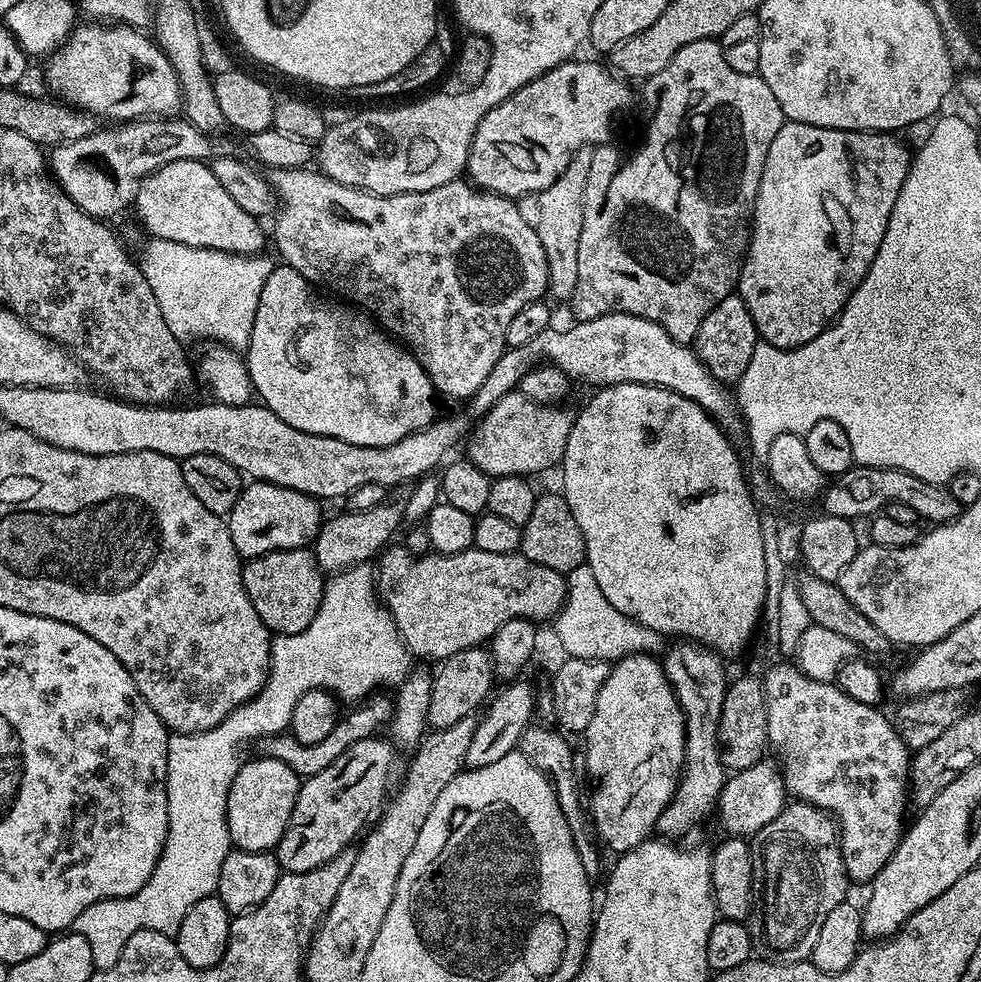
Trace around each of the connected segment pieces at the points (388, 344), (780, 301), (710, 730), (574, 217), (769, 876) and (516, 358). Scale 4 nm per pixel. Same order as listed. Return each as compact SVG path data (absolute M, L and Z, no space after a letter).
M286 263L273 267L266 286L262 286L262 298L258 298L258 310L254 314L254 330L246 349L246 363L255 395L264 407L278 414L282 422L294 426L294 430L338 438L354 446L385 448L432 423L437 415L438 396L416 357L367 312L319 294L324 295Z
M793 120L785 122L774 134L774 142L770 142L770 150L766 154L766 162L762 170L760 185L756 191L756 205L752 207L750 221L750 239L748 255L740 268L738 294L746 302L746 310L750 310L750 318L754 322L759 339L766 344L779 348L797 348L822 334L825 328L840 315L844 303L850 294L866 278L868 267L874 262L874 254L878 254L878 246L882 246L882 234L886 234L886 226L890 222L890 210L894 210L894 202L898 198L898 190L902 190L902 182L906 182L908 167L912 165L913 153L895 135L886 132L851 132L850 130L834 130L822 126L810 126Z
M673 644L676 645L668 653L663 653L662 663L668 685L672 687L684 716L684 767L680 770L680 779L676 781L670 802L656 823L655 831L664 838L686 835L707 812L711 813L726 779L726 769L720 760L720 743L716 738L722 702L730 683L730 676L724 673L725 661L719 652L702 644Z
M591 147L580 148L572 160L562 170L562 174L546 190L529 192L519 197L518 203L526 226L538 234L538 242L542 242L542 250L546 250L546 266L548 267L548 292L556 300L571 301L574 286L578 286L578 238L582 238L582 206L586 190L586 174L594 170Z
M803 802L785 803L783 810L778 814L778 818L774 818L774 822L770 822L766 826L762 826L762 830L758 830L755 836L751 837L750 847L752 849L752 887L754 895L752 898L752 911L748 913L747 925L748 933L752 939L752 951L759 959L773 960L776 964L793 964L799 960L807 961L814 950L814 942L818 938L818 930L822 930L822 922L826 918L826 914L830 914L830 910L834 910L834 906L845 903L850 887L847 872L844 871L844 855L840 852L840 837L838 835L838 825L831 812L824 812L818 806L813 804L805 804Z
M611 312L593 320L573 323L573 328L559 332L556 326L549 326L526 346L508 348L494 362L494 370L486 374L486 382L467 401L466 407L473 418L485 416L495 404L519 385L523 376L541 362L553 364L568 375L569 381L585 380L592 386L609 384L653 384L669 388L690 402L698 402L708 415L728 434L740 432L742 417L733 393L706 370L695 351L687 344L679 344L658 322L635 316L629 312Z

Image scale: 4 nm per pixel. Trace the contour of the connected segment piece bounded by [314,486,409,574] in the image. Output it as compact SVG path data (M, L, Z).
M397 486L380 499L370 510L349 512L341 510L337 516L323 521L316 531L314 551L320 571L325 574L339 574L355 564L362 564L375 557L389 543L388 540L404 524L404 511L408 501L409 489Z

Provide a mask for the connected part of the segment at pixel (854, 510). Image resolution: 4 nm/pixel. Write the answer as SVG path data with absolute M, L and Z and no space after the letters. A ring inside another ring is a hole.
M853 466L844 473L842 482L825 487L822 493L823 511L830 516L844 516L847 520L859 521L859 516L871 518L884 510L891 502L902 503L911 510L916 510L921 521L929 520L929 525L948 524L960 515L962 504L959 504L947 491L947 487L930 482L922 482L922 478L914 478L914 474L906 474L893 468L862 468Z

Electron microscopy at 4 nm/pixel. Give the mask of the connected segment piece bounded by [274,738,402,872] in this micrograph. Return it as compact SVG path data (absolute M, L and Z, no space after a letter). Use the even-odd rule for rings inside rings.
M380 739L354 742L354 746L338 754L338 758L334 758L334 762L326 766L326 770L307 777L301 783L300 793L294 802L294 810L290 814L290 822L274 849L276 861L280 863L284 872L309 872L330 862L330 858L342 854L342 850L353 847L365 835L366 829L384 815L390 793L402 779L402 760L400 764L401 753L395 744L387 739L384 739L385 741Z

